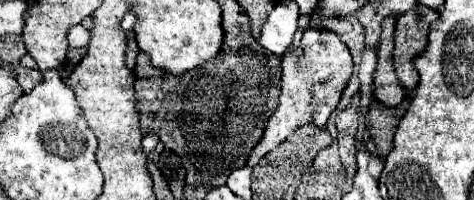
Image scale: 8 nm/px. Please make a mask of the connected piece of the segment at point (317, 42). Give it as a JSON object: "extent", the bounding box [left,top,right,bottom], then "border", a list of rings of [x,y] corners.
{"extent":[246,30,352,166],"border":[[[306,30],[300,46],[286,50],[282,56],[282,84],[278,110],[270,116],[258,146],[254,146],[254,150],[248,154],[246,166],[256,166],[262,156],[274,150],[278,144],[282,144],[282,140],[286,140],[292,132],[302,126],[316,124],[318,128],[322,128],[330,112],[336,110],[336,104],[340,102],[342,90],[352,74],[352,68],[352,56],[338,34],[330,30]]]}

